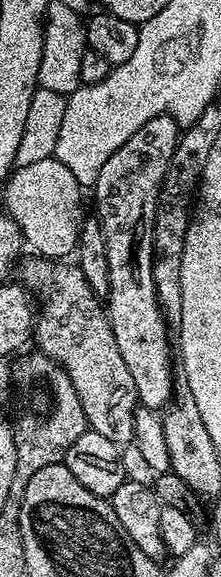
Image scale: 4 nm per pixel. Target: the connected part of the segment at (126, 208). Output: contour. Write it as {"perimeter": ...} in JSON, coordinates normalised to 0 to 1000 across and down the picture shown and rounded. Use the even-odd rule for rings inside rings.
{"perimeter":[[[769,198],[665,208],[665,215],[466,284],[416,331],[439,348],[430,376],[457,386],[484,423],[484,458],[502,471],[484,542],[520,575],[520,596],[538,596],[538,610],[611,659],[624,698],[715,714],[765,704],[783,686],[792,607],[765,601],[774,572],[701,506],[692,390],[719,333],[805,237],[801,210]]]}

